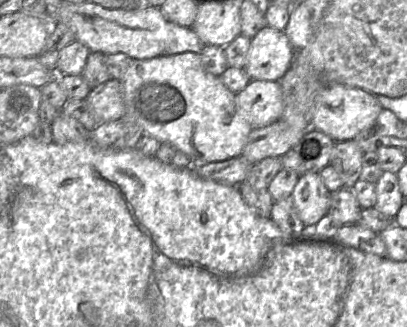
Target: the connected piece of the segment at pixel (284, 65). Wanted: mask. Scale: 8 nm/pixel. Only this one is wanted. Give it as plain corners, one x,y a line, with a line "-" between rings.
266,25
251,39
244,70
251,80
280,82
295,54
285,32

